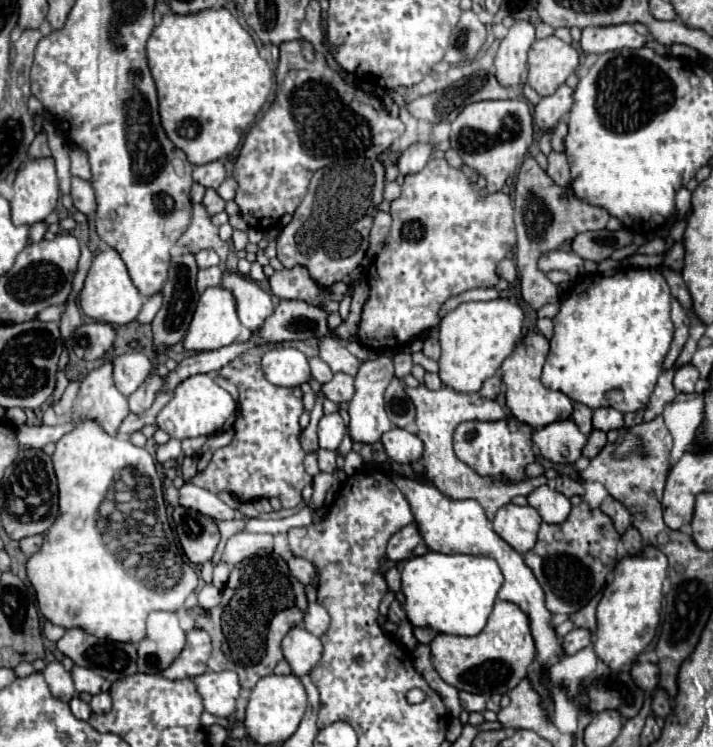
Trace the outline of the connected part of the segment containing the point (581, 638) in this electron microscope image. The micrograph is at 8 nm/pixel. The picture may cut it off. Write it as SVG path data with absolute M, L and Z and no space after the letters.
M573 629L571 633L567 633L561 641L565 655L575 655L577 651L581 651L583 647L587 647L591 643L591 633L587 629Z

